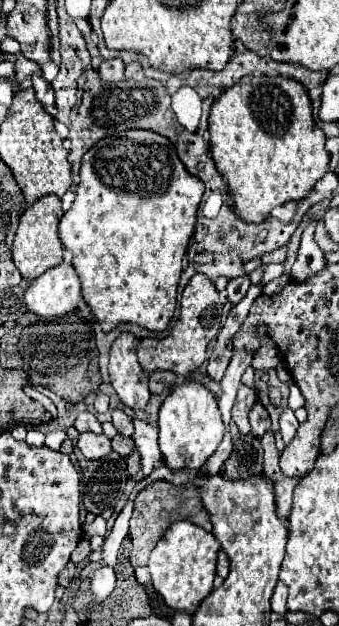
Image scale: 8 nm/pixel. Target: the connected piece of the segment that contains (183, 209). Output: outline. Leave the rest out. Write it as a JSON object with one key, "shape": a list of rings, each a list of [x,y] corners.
{"shape":[[[129,129],[117,137],[105,137],[101,139],[97,145],[93,145],[85,157],[83,157],[83,163],[81,163],[81,181],[75,189],[75,201],[71,205],[71,209],[61,217],[59,221],[59,239],[63,243],[65,249],[69,249],[73,253],[73,269],[75,273],[79,275],[81,279],[81,291],[83,291],[83,299],[85,303],[89,305],[89,309],[95,313],[101,329],[105,333],[113,331],[119,323],[133,323],[133,325],[139,325],[143,329],[149,329],[149,331],[165,331],[169,321],[173,319],[173,313],[175,313],[175,305],[177,305],[177,283],[179,283],[179,277],[181,277],[181,271],[183,271],[183,257],[187,253],[187,245],[191,241],[191,235],[195,231],[195,219],[197,219],[197,209],[199,209],[199,203],[201,203],[201,197],[203,197],[203,183],[189,175],[187,169],[183,167],[183,163],[179,161],[173,145],[169,143],[169,139],[165,139],[163,135],[155,135],[153,131],[143,131],[143,129]]]}

